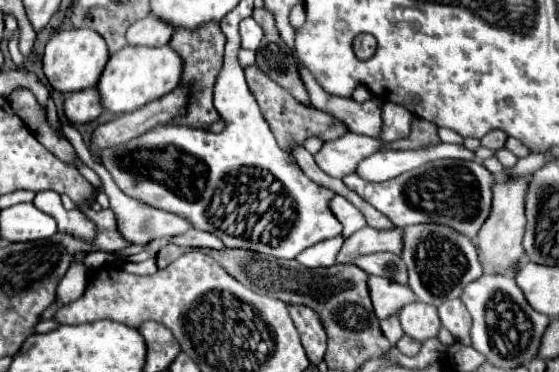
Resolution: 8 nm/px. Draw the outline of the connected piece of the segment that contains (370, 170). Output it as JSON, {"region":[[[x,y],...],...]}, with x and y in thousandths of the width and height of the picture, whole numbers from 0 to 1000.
{"region":[[[794,382],[784,392],[755,398],[755,403],[716,403],[716,409],[687,403],[687,409],[669,409],[665,419],[651,425],[640,441],[637,468],[655,489],[691,489],[784,425],[848,430],[848,409],[834,403],[830,392],[794,387]]]}

